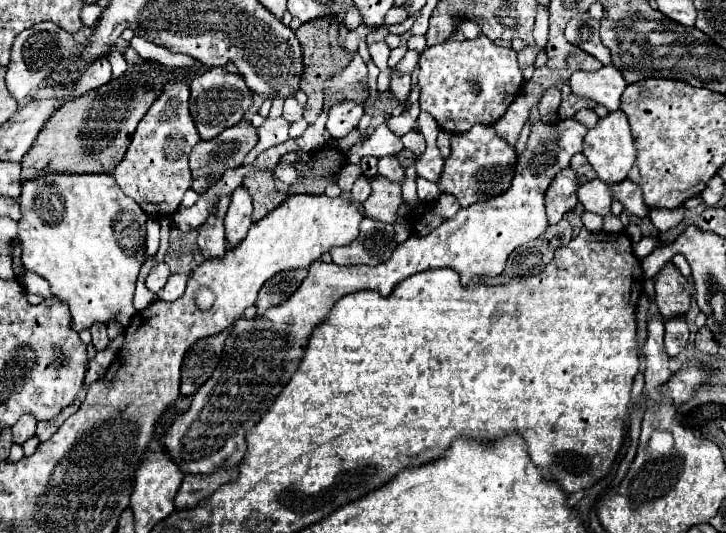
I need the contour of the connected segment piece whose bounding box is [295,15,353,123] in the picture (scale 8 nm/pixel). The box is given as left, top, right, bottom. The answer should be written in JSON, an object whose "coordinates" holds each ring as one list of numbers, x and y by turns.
{"coordinates":[[327,15,327,17,311,19,311,21,303,23,295,33,297,33,297,39,299,39,301,47,303,47,303,63,305,63,305,73,303,73,301,89,307,95,307,107,305,107,303,117,309,123,315,123,319,113,321,113,321,109,323,109,325,81,331,79,337,71,343,71,349,65,353,53,345,51,341,47,341,43,339,43,339,17,337,15]]}

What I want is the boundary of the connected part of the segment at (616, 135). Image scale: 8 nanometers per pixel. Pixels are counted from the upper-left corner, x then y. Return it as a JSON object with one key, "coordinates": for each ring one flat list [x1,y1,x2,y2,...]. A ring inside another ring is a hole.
{"coordinates":[[611,111,607,117,599,117,593,129,587,129,585,139,583,139,583,155,597,171,597,177,605,181,607,185,621,183,623,179,627,179,627,173,635,163,637,151,633,147,633,137,631,137,629,123,623,111]]}

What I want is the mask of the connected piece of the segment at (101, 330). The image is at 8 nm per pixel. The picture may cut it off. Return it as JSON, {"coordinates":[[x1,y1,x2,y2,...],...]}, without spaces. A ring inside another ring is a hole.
{"coordinates":[[95,323,89,331,91,331,91,337,93,337,93,347,99,351,99,349,105,349,107,343,109,343,109,337,107,337,107,327,103,323]]}

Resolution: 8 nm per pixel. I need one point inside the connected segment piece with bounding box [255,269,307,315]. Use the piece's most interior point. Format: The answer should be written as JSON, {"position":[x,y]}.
{"position":[275,291]}

